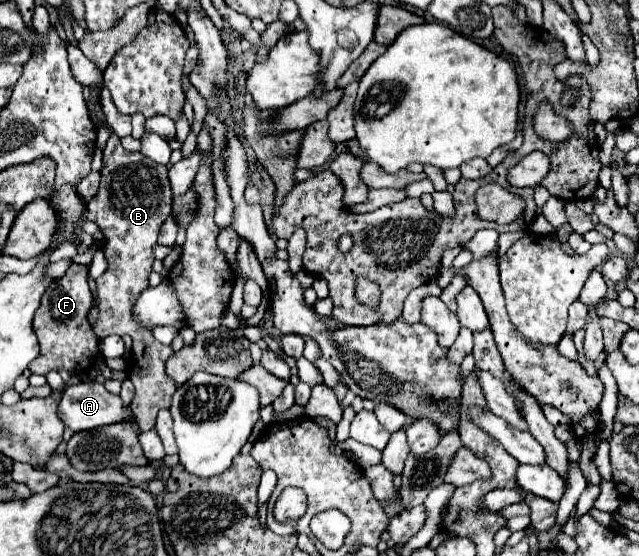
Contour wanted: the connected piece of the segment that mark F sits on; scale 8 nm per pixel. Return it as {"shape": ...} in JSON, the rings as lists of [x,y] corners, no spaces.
{"shape":[[[71,265],[67,273],[53,281],[43,299],[39,309],[33,317],[33,331],[39,339],[41,353],[39,357],[29,365],[31,373],[47,375],[49,371],[77,371],[85,373],[93,367],[95,357],[99,353],[99,339],[95,337],[95,331],[91,329],[87,321],[87,313],[91,309],[91,291],[87,285],[87,271],[85,265]]]}

